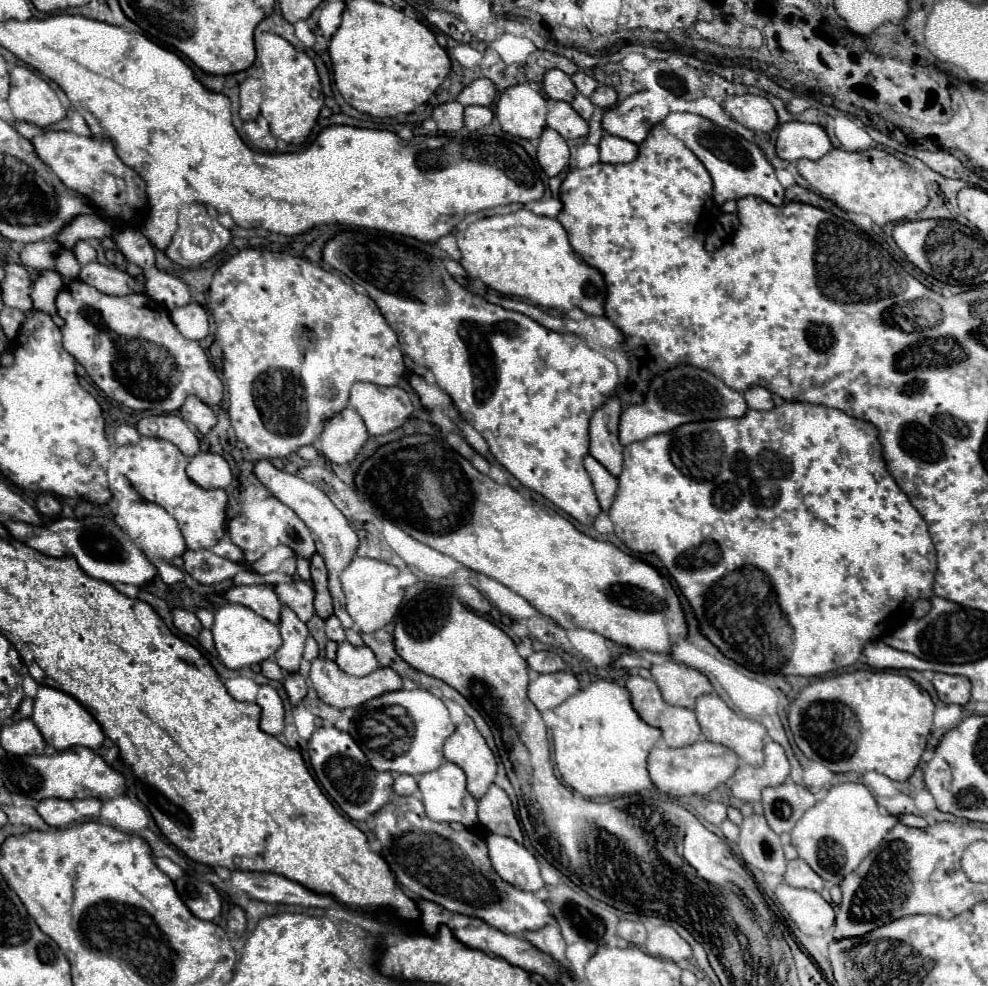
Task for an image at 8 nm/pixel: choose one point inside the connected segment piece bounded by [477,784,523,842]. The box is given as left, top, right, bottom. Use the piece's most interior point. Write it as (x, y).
(496, 813)

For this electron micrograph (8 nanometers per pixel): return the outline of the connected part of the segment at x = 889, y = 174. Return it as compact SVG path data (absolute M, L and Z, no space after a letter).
M833 148L819 160L799 160L797 170L813 192L821 194L827 200L833 200L847 212L871 216L877 226L909 220L929 202L921 174L907 162L879 148L869 148L863 152L847 152L841 148Z

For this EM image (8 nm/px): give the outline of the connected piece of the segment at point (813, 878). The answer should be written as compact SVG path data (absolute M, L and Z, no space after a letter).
M801 858L787 862L787 872L785 872L783 880L785 880L789 886L811 888L811 890L815 890L815 892L821 892L823 886L825 886L825 882L821 880L821 876L815 874L815 872L811 870L811 866L809 866L805 860L801 860Z

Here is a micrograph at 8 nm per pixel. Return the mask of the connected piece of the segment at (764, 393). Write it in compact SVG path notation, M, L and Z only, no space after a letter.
M751 386L745 392L745 400L747 400L749 408L753 408L753 410L771 410L773 408L771 392L767 388L761 388L761 386Z

